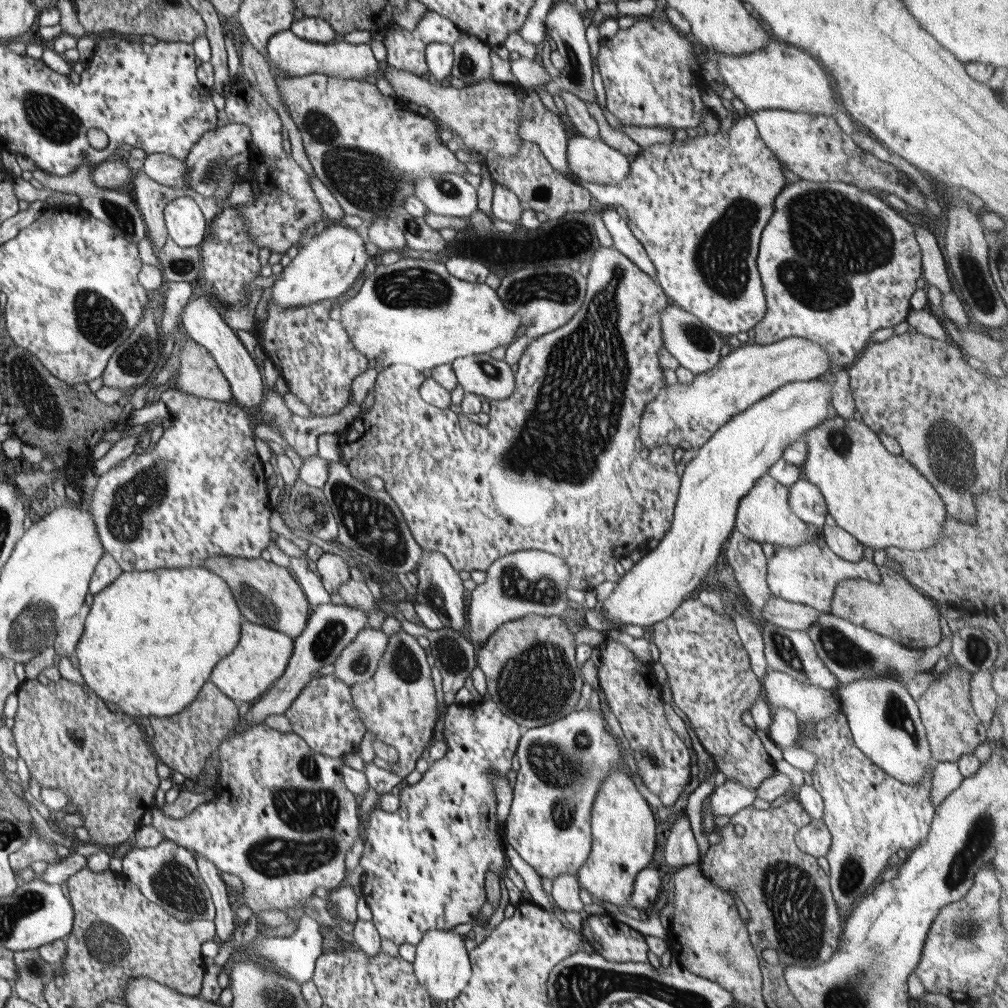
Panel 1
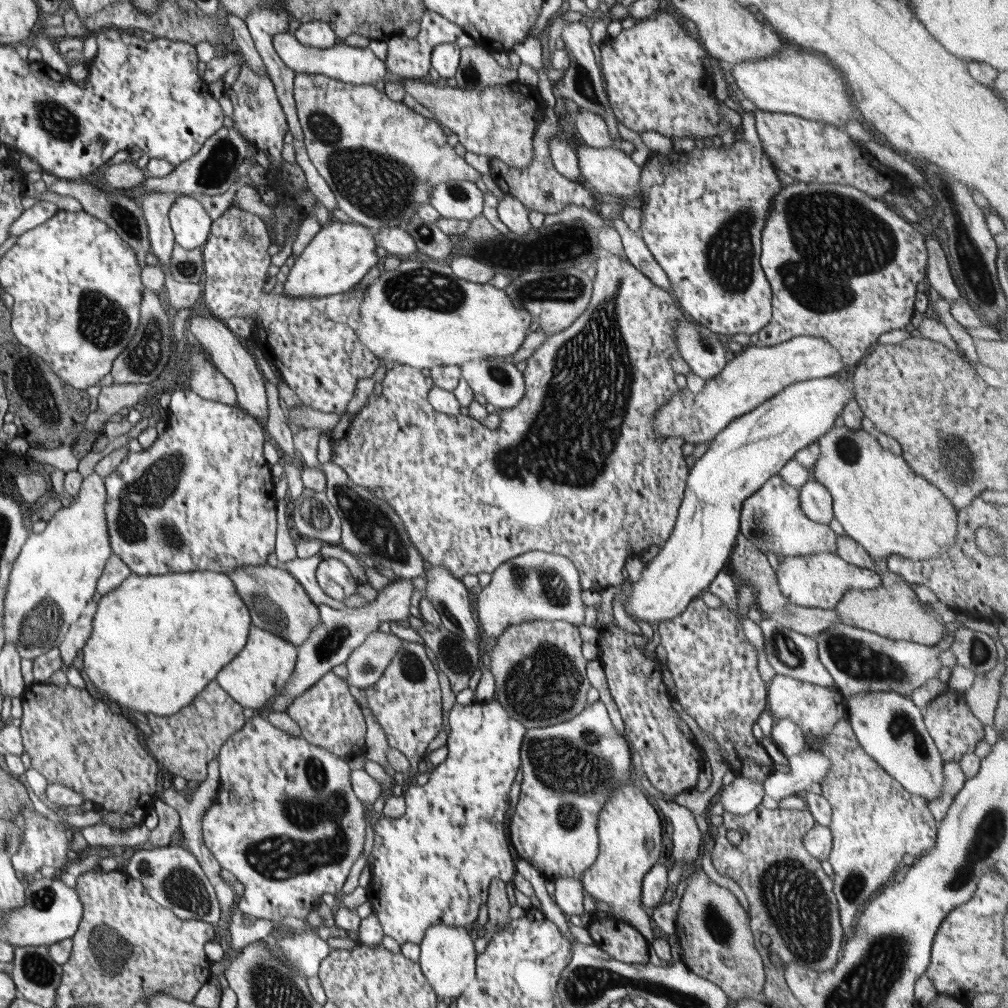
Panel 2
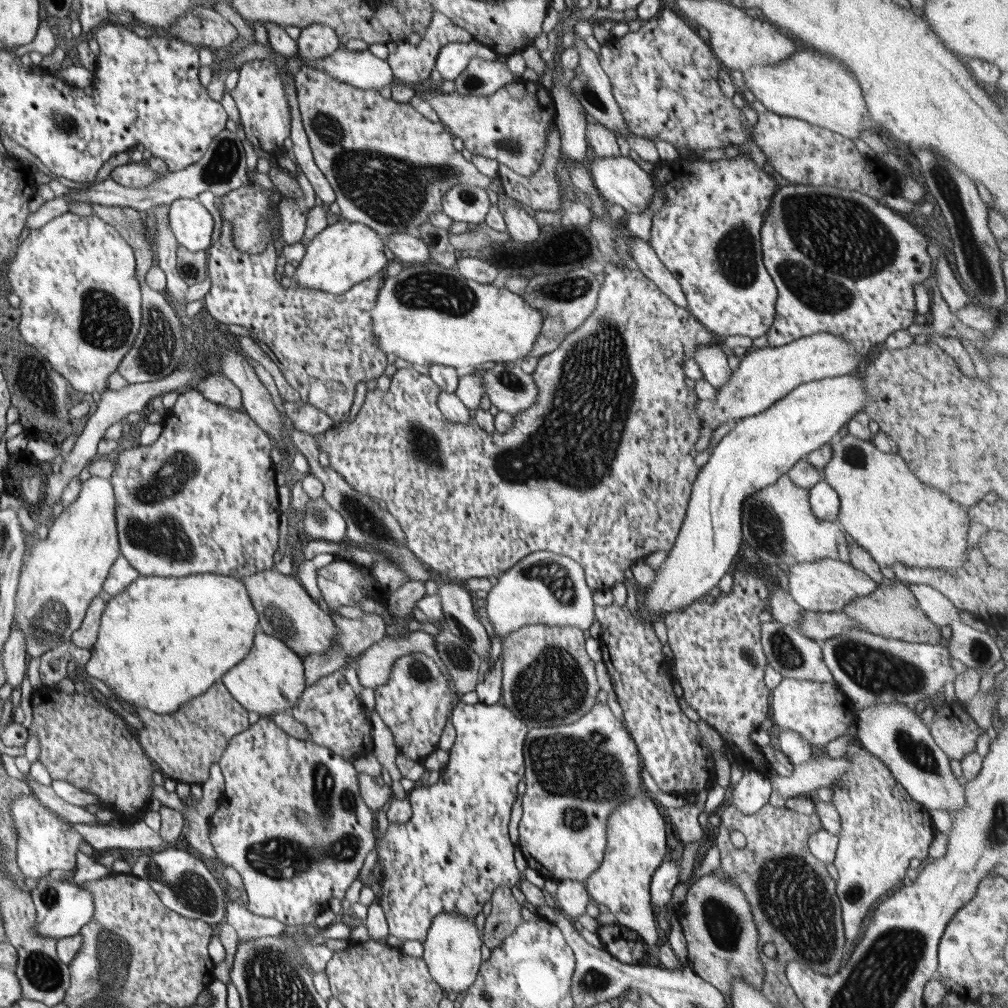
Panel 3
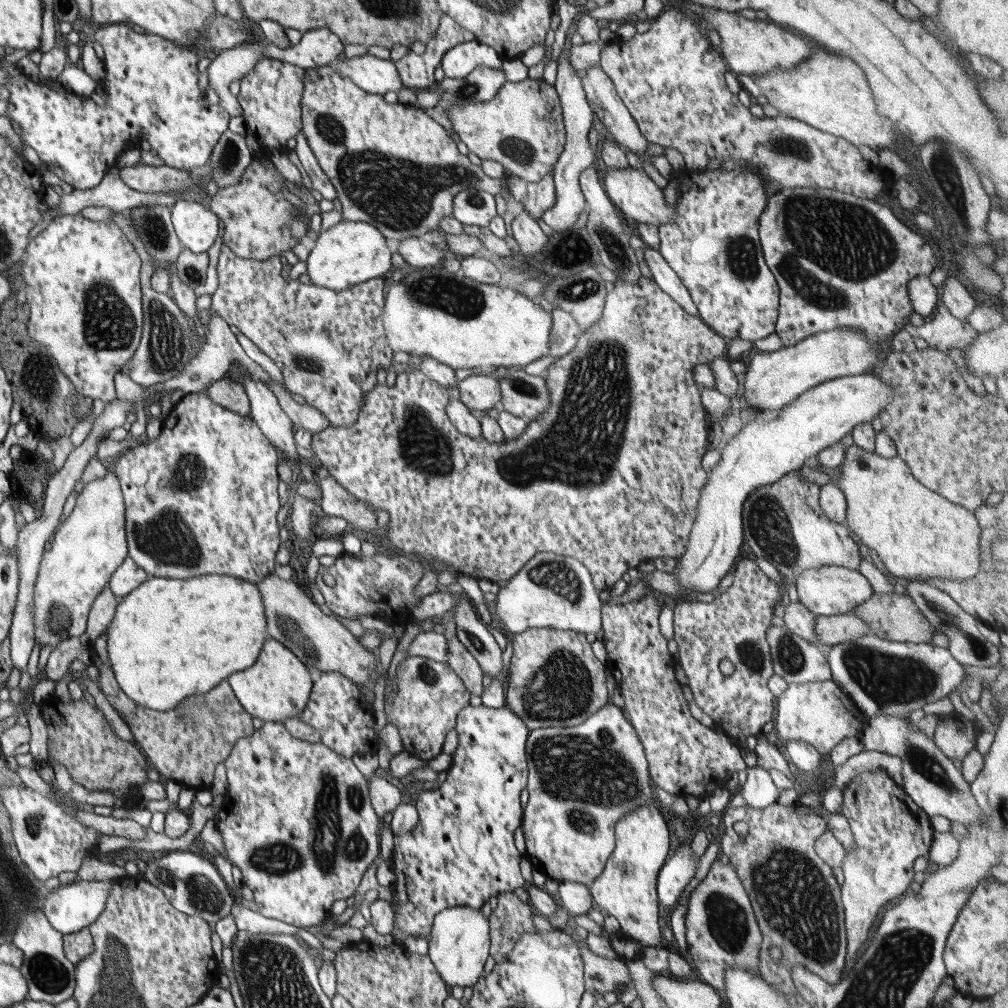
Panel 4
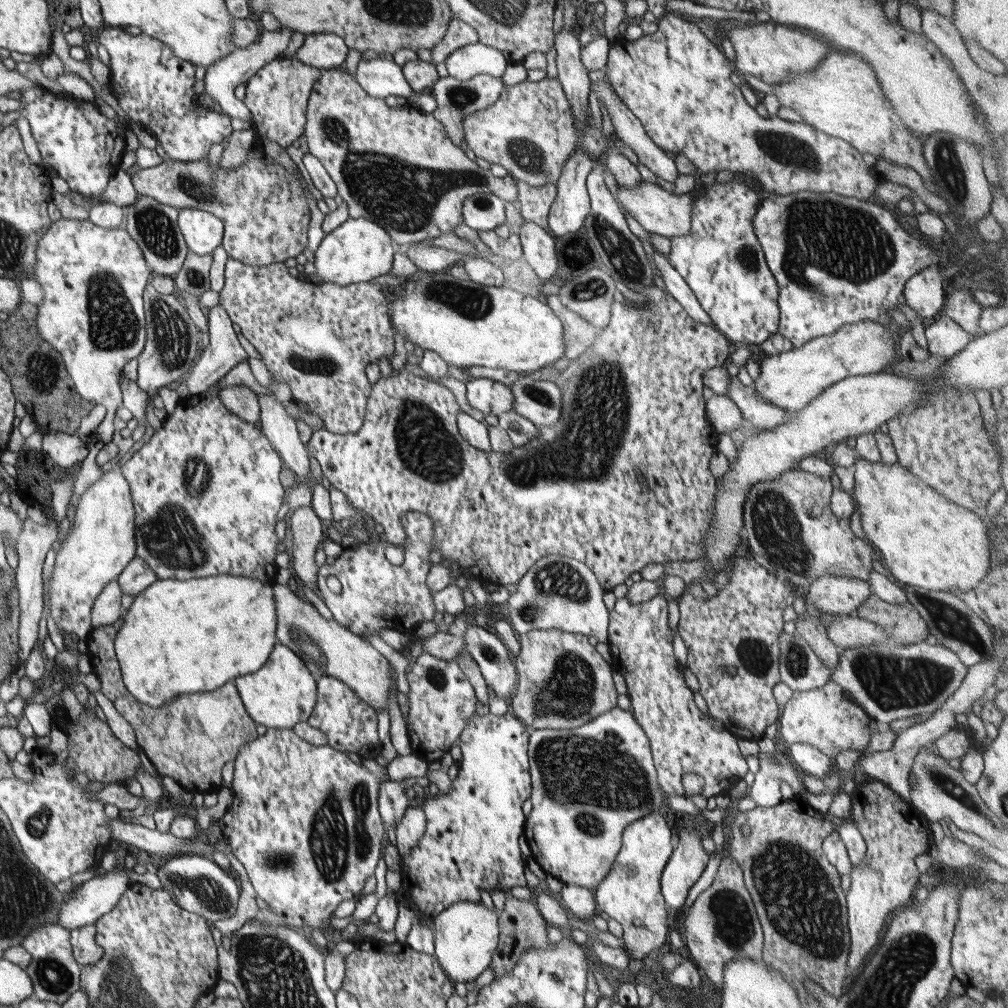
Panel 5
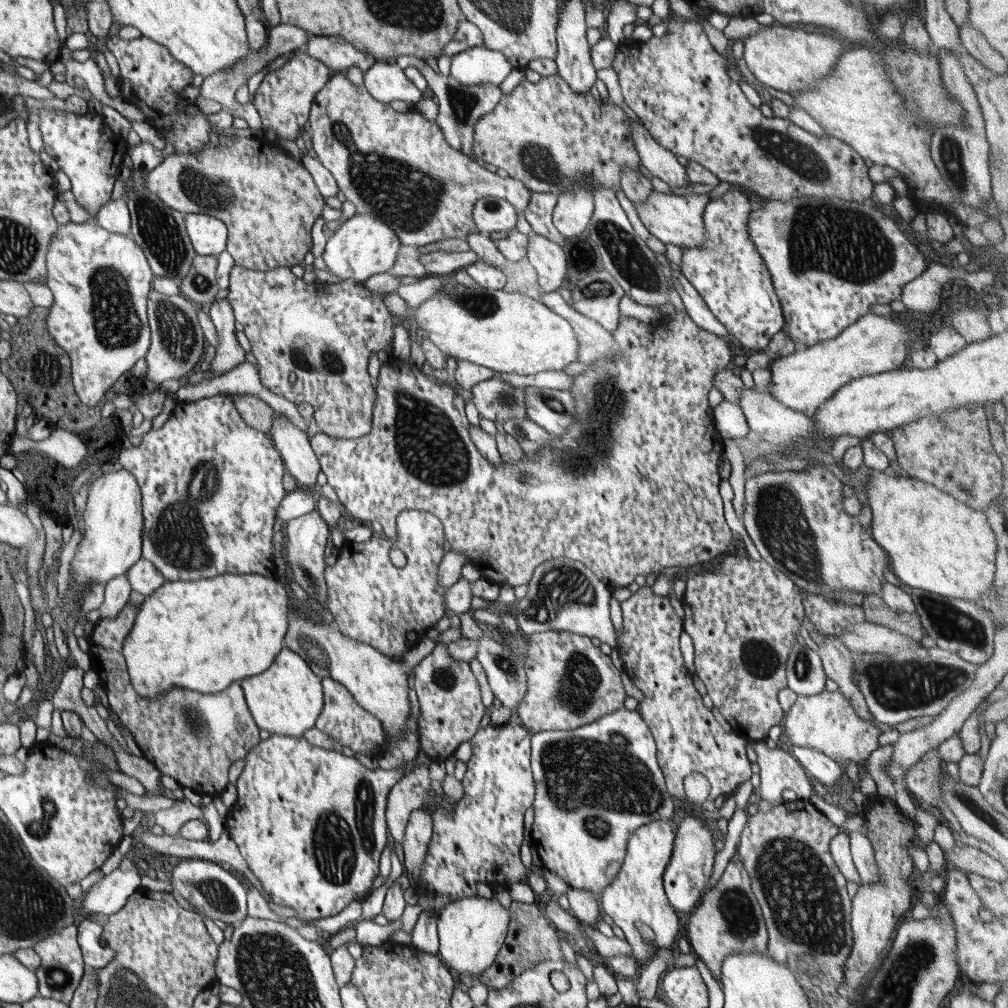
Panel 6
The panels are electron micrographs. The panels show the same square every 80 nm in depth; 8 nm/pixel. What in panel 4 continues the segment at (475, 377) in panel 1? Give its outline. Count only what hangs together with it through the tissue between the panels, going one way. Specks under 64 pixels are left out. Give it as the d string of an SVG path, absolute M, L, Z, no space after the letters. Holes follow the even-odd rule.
M510 367L506 376L497 378L502 391L502 408L517 417L535 420L548 410L548 387L544 378Z

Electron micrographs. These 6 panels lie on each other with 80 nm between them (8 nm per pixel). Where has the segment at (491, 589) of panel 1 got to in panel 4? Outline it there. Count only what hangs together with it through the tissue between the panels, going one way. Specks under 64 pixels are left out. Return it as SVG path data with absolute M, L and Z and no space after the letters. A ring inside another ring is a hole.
M544 552L536 554L536 556L532 557L528 563L524 564L524 567L508 581L508 584L505 588L500 588L498 592L498 599L496 601L496 616L500 619L500 622L507 630L507 632L511 635L518 634L520 632L524 632L528 628L554 628L560 630L575 630L576 632L581 632L582 634L598 634L602 628L602 609L603 603L600 602L598 591L594 588L594 584L592 584L592 576L590 576L590 572L588 572L588 568L584 567L584 564L580 563L578 560L575 560L571 557L564 557L553 554L552 552Z

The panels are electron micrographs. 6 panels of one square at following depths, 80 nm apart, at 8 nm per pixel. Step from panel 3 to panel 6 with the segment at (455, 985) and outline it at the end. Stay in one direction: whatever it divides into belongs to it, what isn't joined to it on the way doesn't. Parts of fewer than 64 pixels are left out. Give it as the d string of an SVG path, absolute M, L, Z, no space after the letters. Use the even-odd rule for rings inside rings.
M476 895L448 903L437 914L439 934L437 956L454 976L474 974L479 978L480 974L495 961L502 948L510 924L510 911L495 897L486 899Z

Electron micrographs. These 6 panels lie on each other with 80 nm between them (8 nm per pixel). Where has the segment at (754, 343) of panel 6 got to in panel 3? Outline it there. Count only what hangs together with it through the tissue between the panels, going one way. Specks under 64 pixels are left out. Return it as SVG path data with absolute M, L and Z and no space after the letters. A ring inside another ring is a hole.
M748 152L740 153L734 159L719 159L718 161L708 161L702 156L696 159L673 160L667 162L662 158L655 165L653 183L657 190L664 190L665 203L662 209L654 212L652 223L652 238L650 244L652 249L656 251L658 258L663 262L663 265L678 279L684 294L686 295L688 310L709 330L724 339L727 336L748 336L748 338L758 338L764 336L768 329L772 326L776 314L777 288L773 278L767 271L763 263L763 252L761 250L761 228L764 222L764 217L768 208L770 208L771 200L778 188L775 180L768 175L767 172L760 169L750 157Z

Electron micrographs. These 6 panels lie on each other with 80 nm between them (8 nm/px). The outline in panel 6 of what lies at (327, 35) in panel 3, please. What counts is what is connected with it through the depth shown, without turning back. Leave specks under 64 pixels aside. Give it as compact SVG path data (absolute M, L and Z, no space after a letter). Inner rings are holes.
M310 36L306 44L308 53L326 65L331 72L346 73L350 66L356 66L362 73L375 64L375 58L350 44L345 38L339 36Z

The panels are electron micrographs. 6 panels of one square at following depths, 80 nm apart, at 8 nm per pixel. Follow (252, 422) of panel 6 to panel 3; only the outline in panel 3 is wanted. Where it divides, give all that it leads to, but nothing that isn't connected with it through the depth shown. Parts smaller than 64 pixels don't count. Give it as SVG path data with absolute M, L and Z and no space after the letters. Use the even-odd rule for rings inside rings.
M210 373L201 378L196 390L200 391L204 398L221 404L234 410L243 408L241 390L222 373Z

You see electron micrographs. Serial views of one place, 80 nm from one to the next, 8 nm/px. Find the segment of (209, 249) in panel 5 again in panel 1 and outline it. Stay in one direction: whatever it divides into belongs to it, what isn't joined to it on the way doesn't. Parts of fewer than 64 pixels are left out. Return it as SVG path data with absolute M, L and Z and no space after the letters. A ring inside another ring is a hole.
M176 198L168 203L164 220L170 238L182 248L198 247L205 240L206 218L192 198Z

